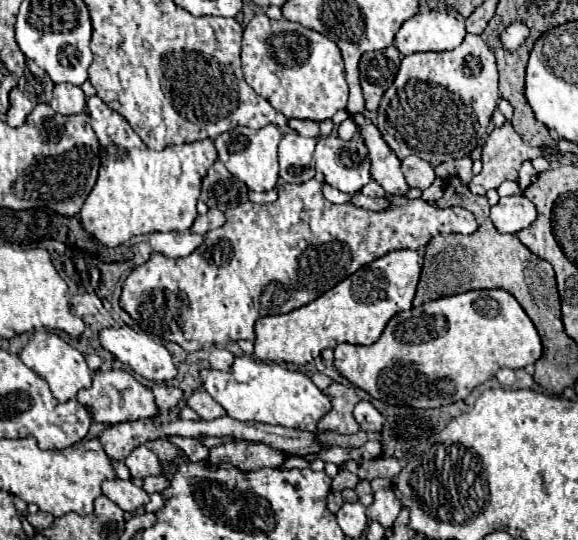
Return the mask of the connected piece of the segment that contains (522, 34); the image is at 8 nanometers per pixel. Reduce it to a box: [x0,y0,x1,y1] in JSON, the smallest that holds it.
[503,22,529,50]

